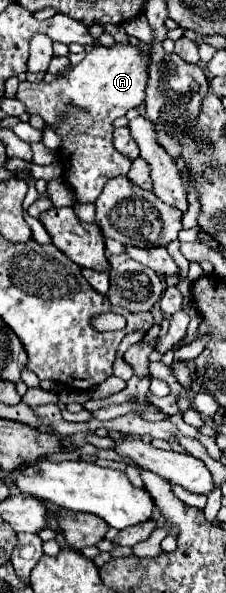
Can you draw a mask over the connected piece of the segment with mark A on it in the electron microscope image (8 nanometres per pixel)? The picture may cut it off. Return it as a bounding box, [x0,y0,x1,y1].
[16,46,150,204]

